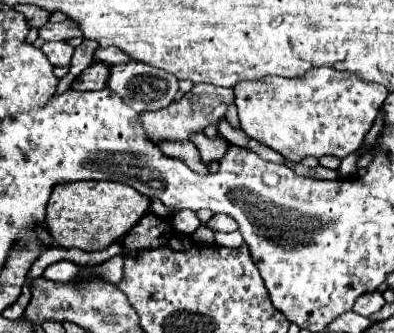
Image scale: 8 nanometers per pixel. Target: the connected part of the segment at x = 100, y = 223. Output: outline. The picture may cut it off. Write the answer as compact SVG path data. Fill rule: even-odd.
M76 181L56 185L46 207L46 225L60 247L100 251L122 237L150 213L150 199L130 185L114 181Z

